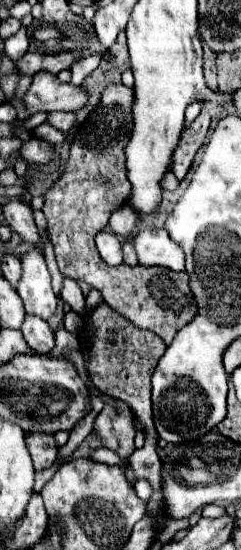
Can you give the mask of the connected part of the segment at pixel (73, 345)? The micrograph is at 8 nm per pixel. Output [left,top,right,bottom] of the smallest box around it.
[49,322,90,384]

